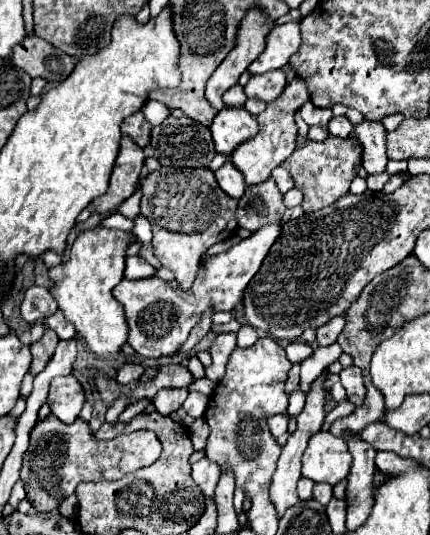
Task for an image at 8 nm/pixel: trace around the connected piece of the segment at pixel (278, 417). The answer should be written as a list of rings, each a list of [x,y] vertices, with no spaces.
[[[275,414],[267,420],[267,426],[269,426],[271,434],[273,434],[275,438],[279,438],[281,434],[287,432],[287,416],[285,416],[285,414]]]

